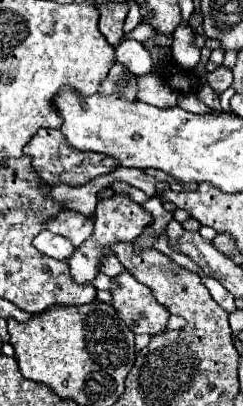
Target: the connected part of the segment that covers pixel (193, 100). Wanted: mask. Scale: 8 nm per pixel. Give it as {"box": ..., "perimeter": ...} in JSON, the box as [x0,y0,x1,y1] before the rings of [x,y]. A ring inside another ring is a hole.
{"box":[178,95,216,113],"perimeter":[[[180,95],[178,97],[178,107],[190,111],[190,113],[216,113],[208,105],[204,105],[196,95]]]}

